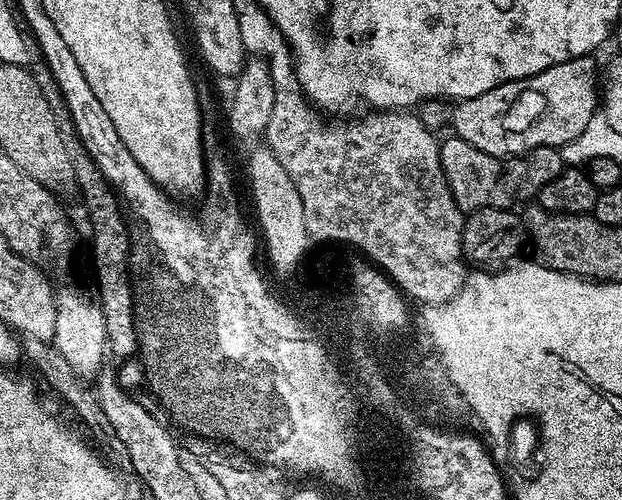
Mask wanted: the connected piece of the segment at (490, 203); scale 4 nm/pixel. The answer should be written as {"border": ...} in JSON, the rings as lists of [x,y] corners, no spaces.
{"border":[[[448,137],[448,140],[440,143],[440,160],[454,201],[465,213],[480,211],[483,207],[511,208],[516,205],[512,203],[519,199],[531,200],[566,167],[555,147],[539,147],[523,157],[499,159],[482,153],[482,149],[474,149],[474,145],[455,137]]]}

